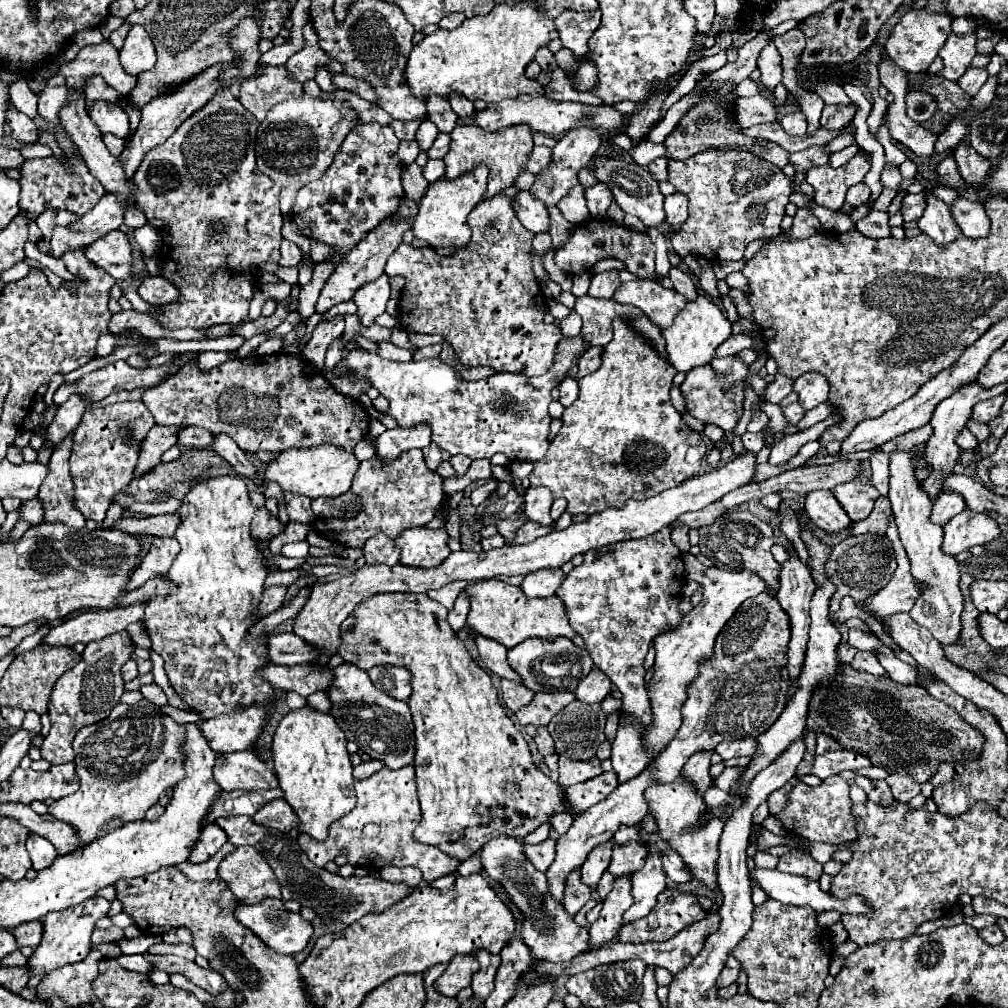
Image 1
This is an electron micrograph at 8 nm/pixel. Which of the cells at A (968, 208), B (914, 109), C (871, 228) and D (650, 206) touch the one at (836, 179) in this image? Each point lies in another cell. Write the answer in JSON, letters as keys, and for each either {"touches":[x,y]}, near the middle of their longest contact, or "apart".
{"A":"apart","B":"apart","C":"apart","D":"apart"}

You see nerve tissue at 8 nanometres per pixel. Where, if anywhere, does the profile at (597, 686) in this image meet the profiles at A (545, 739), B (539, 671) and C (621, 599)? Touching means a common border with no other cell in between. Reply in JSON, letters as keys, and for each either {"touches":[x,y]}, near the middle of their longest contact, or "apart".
{"A":"apart","B":{"touches":[584,677]},"C":{"touches":[603,672]}}

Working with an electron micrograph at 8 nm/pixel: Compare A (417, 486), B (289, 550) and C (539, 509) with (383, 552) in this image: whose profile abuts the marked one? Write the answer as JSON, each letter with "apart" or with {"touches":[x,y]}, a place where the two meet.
{"A":{"touches":[379,534]},"B":"apart","C":"apart"}

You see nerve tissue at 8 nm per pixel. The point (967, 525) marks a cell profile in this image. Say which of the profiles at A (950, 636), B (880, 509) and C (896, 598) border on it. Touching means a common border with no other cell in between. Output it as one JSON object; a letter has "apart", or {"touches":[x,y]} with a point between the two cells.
{"A":{"touches":[941,544]},"B":"apart","C":"apart"}

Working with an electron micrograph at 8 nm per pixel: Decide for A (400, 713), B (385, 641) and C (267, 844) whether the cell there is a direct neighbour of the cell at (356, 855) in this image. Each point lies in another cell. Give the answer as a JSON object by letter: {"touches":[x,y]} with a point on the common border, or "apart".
{"A":{"touches":[399,768]},"B":{"touches":[420,821]},"C":{"touches":[306,853]}}

